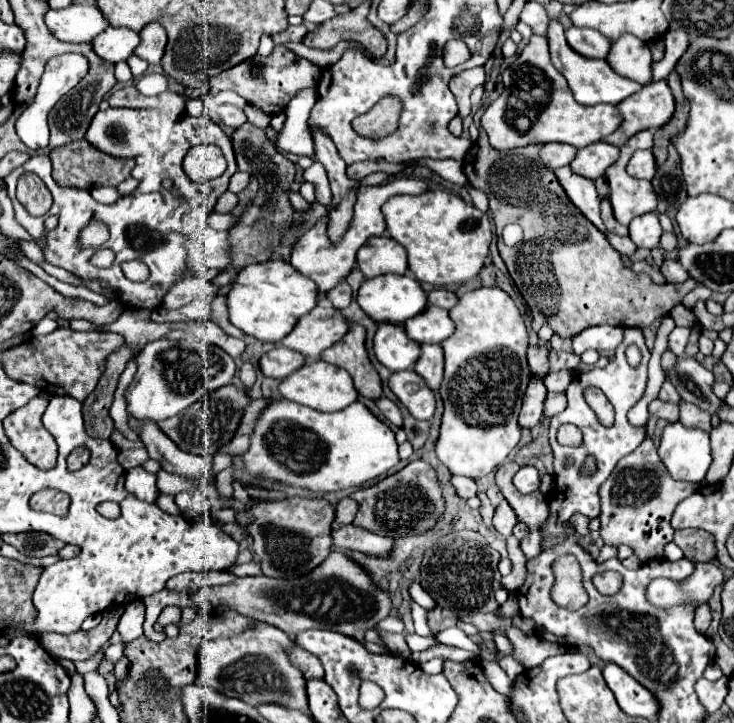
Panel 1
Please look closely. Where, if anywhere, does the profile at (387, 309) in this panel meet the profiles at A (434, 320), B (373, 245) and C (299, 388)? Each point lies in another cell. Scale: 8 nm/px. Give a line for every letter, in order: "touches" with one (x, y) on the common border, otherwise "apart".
A: touches (415, 315)
B: touches (386, 275)
C: apart

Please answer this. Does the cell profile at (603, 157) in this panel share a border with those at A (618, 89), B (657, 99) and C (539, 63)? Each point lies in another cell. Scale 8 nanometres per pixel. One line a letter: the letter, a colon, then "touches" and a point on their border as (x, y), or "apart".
A: apart
B: touches (610, 144)
C: touches (590, 144)

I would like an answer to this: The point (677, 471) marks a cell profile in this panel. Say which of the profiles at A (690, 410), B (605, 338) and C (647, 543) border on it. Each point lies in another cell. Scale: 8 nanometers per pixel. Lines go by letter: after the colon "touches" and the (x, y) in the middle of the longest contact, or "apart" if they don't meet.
A: touches (692, 428)
B: apart
C: touches (668, 470)

